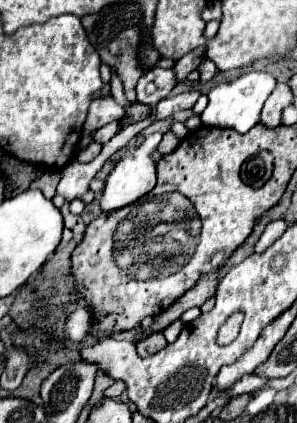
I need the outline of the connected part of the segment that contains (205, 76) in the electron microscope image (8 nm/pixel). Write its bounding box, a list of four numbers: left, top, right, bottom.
[198,59,217,83]

